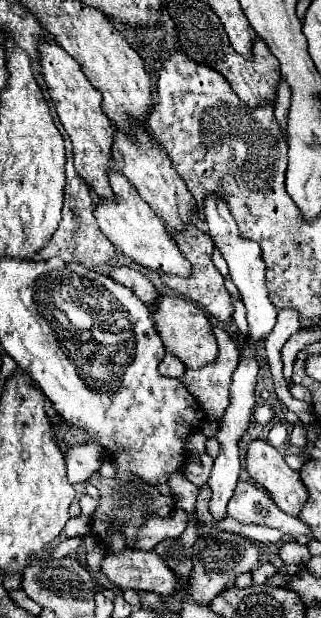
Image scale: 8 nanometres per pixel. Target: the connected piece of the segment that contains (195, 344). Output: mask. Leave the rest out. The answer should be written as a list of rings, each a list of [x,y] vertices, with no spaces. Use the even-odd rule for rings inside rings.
[[[161,295],[153,313],[153,321],[157,323],[157,329],[163,337],[165,349],[169,353],[175,353],[189,369],[201,369],[203,365],[209,365],[217,359],[217,339],[213,333],[213,327],[209,323],[209,317],[203,309],[189,303],[183,297],[167,297]]]

